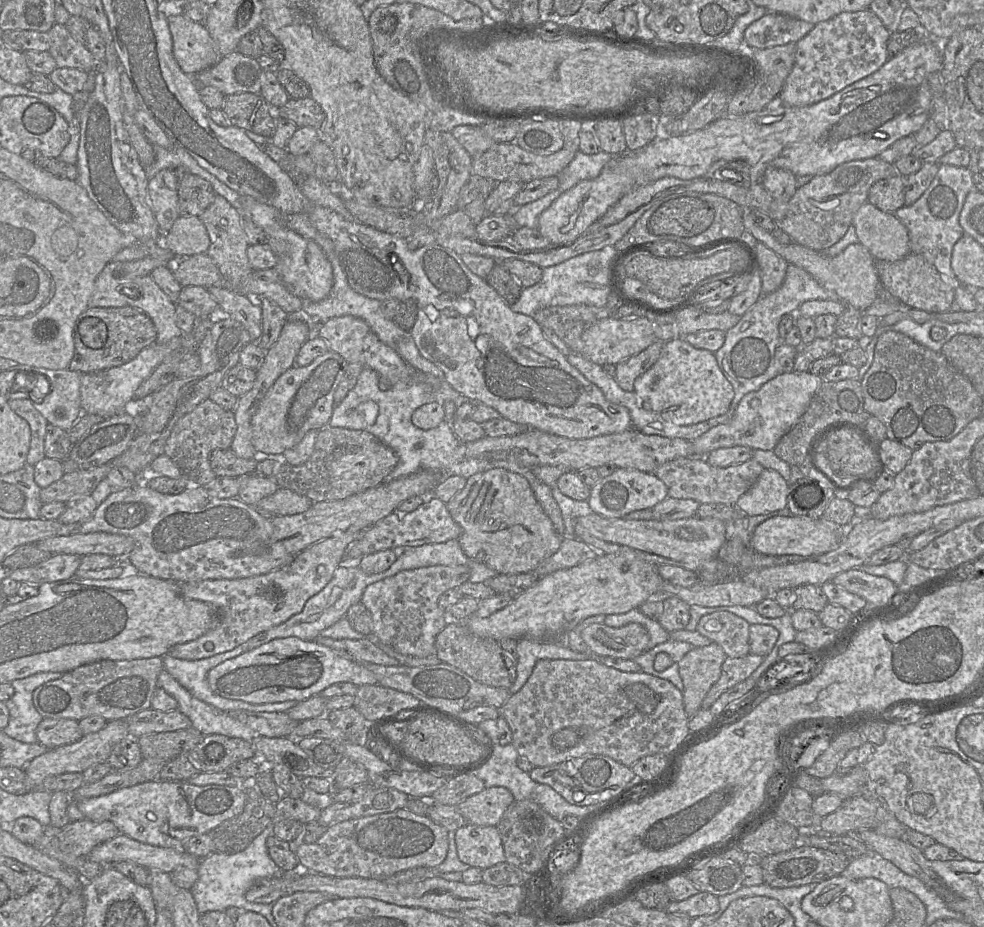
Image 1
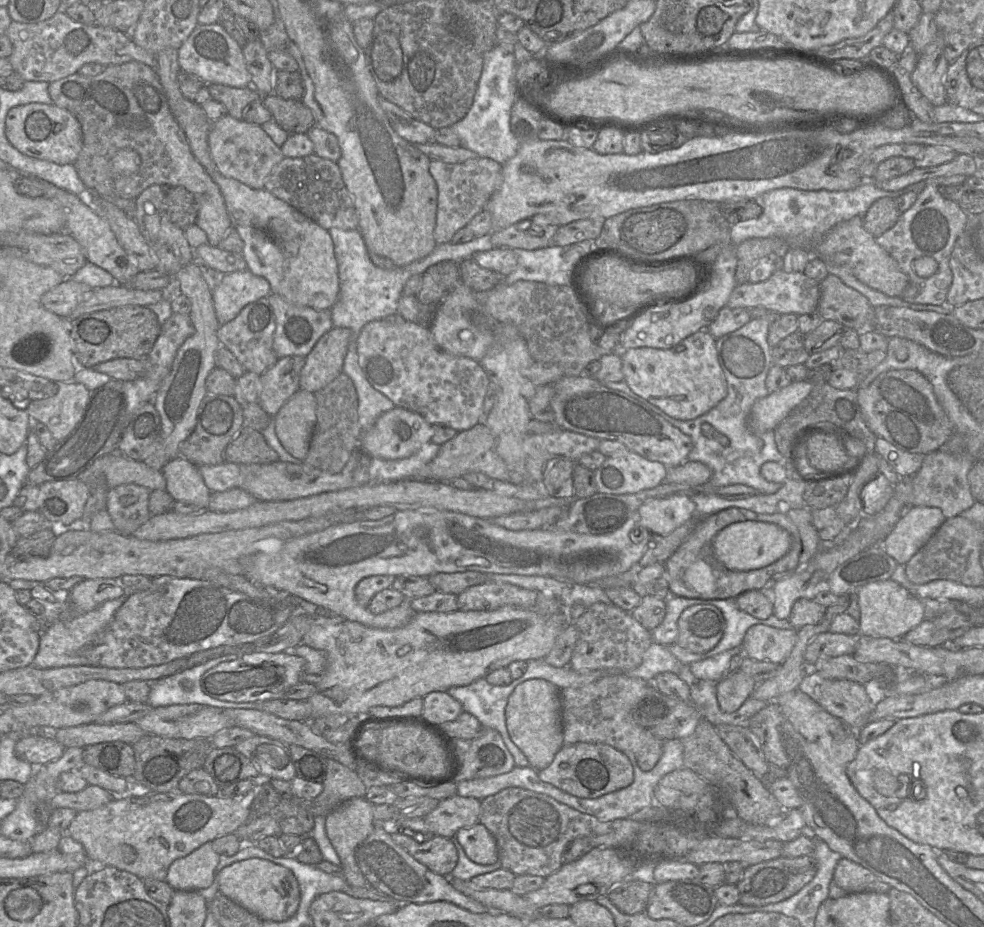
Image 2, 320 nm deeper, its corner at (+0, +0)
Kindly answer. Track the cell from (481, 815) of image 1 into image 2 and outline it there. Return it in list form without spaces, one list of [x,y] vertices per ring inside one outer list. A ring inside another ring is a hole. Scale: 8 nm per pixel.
[[[456,794],[441,800],[424,821],[434,835],[451,839],[459,829],[479,823],[480,811],[481,800]]]

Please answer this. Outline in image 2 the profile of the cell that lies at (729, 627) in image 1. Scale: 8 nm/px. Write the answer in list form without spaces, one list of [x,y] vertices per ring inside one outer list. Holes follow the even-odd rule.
[[[700,604],[686,608],[677,625],[676,644],[693,653],[705,653],[722,638],[725,619],[715,606]]]

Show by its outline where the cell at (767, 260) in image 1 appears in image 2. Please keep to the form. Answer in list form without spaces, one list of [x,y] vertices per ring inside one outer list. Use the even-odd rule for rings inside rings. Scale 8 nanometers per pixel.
[[[774,272],[766,281],[738,284],[732,291],[727,307],[746,308],[763,307],[768,313],[795,314],[801,316],[817,311],[820,299],[820,282],[807,277],[803,272]]]

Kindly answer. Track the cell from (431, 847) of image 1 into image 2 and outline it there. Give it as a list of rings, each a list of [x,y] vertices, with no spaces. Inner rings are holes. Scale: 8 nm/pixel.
[[[392,832],[390,835],[397,845],[436,874],[450,876],[457,864],[458,852],[449,838],[435,835],[420,843],[399,832]]]

